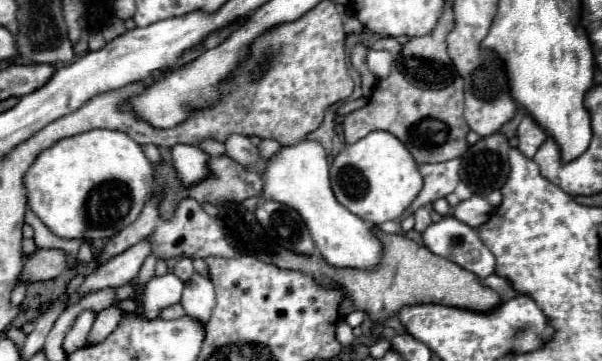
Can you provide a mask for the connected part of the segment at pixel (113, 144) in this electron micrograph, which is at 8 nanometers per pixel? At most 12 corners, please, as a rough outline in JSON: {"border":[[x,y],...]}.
{"border":[[101,128],[25,172],[65,240],[113,238],[155,192],[141,146]]}

